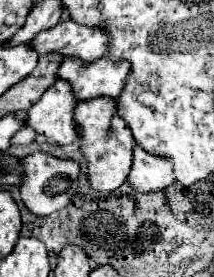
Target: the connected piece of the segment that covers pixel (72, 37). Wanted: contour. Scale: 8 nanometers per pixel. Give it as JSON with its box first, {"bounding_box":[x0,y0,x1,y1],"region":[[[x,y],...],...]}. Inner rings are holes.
{"bounding_box":[29,20,107,62],"region":[[[61,20],[47,32],[37,34],[29,46],[37,54],[61,54],[75,56],[83,62],[95,62],[103,58],[103,50],[107,50],[107,40],[99,30],[91,30],[89,26],[79,26],[75,22]]]}

